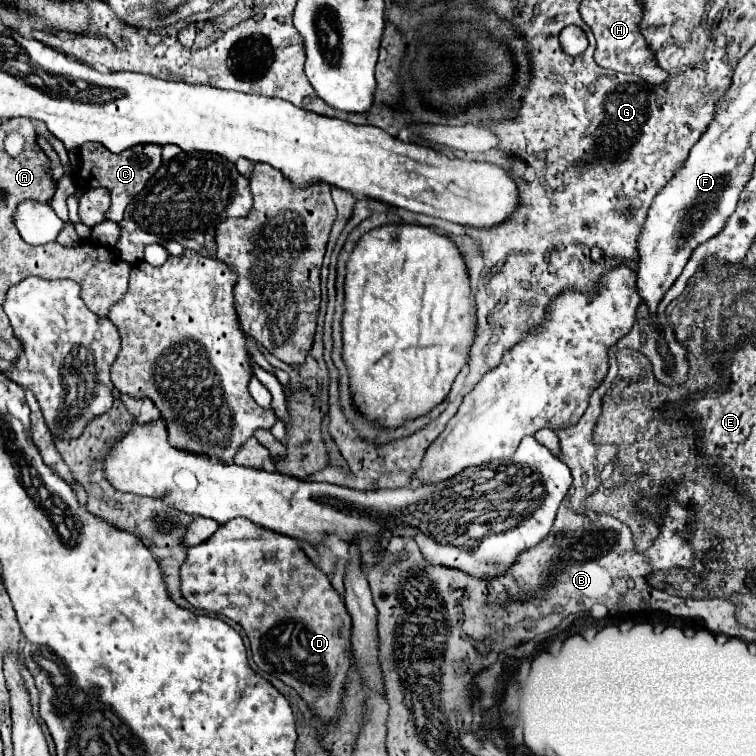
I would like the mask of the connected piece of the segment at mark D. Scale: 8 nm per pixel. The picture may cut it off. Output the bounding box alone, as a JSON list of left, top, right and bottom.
[180,518,352,722]

